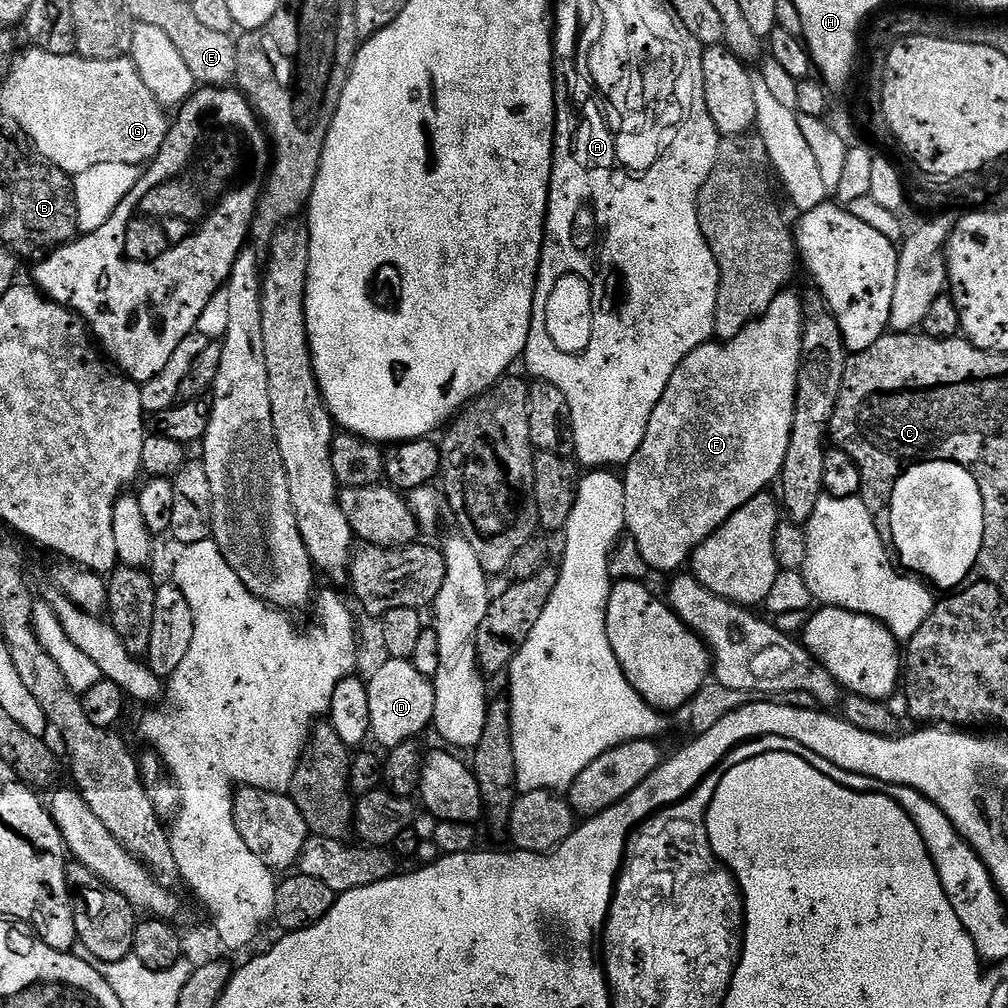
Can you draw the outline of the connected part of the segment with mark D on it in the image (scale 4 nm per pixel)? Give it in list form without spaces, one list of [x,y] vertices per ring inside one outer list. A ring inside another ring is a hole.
[[[385,659],[385,664],[367,681],[370,704],[369,730],[384,750],[397,748],[408,740],[416,740],[433,727],[436,685],[423,676],[412,660]]]

